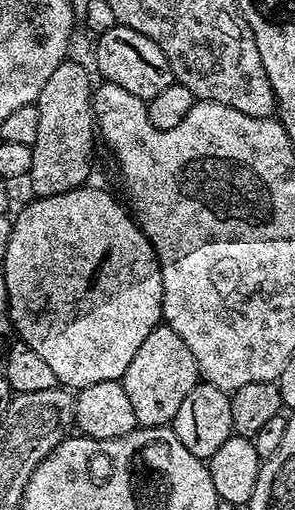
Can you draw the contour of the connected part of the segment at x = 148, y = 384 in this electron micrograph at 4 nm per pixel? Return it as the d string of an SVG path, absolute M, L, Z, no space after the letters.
M160 325L152 329L144 345L136 349L136 357L132 357L132 365L128 365L120 382L136 412L138 427L165 427L173 424L180 405L184 405L184 397L192 393L192 389L200 382L200 376L196 357L192 357L192 349L180 341L180 333Z

